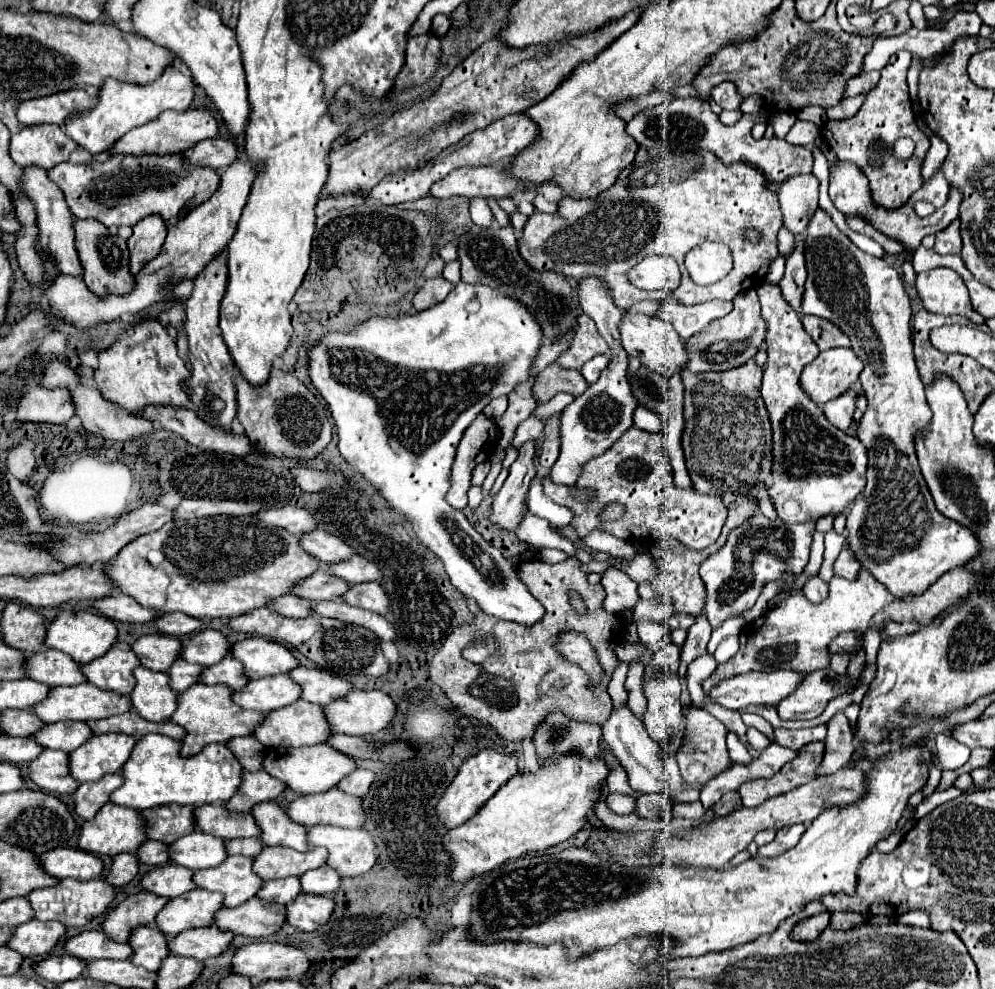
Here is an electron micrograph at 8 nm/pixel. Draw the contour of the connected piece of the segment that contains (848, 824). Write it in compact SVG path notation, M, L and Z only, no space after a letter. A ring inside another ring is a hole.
M901 730L899 732L903 736L903 746L897 748L897 750L885 750L881 754L873 754L869 758L869 770L867 770L867 792L863 794L863 798L859 798L857 802L853 804L847 804L847 806L831 806L827 808L823 814L819 814L811 826L805 830L805 834L801 836L801 840L797 842L795 848L779 854L779 856L773 856L773 858L747 858L745 862L741 862L739 866L735 868L723 868L723 870L711 870L711 868L695 868L695 866L683 866L683 864L651 864L651 866L623 866L623 864L617 864L613 860L605 860L601 858L599 854L595 854L593 850L589 848L567 848L563 852L531 852L523 858L517 858L517 860L511 860L511 862L505 862L501 864L499 868L487 872L481 882L477 884L473 896L471 896L471 918L469 918L469 924L467 924L467 930L469 930L469 936L479 942L479 944L493 944L493 942L503 942L503 940L509 940L509 942L531 942L531 944L537 944L537 946L551 946L555 942L559 942L563 948L565 948L565 956L569 962L575 962L587 954L593 954L597 950L603 950L603 948L609 948L613 944L617 944L619 940L627 940L631 936L659 936L659 938L669 938L673 942L673 946L669 950L665 950L663 946L659 946L659 952L661 954L667 954L669 958L685 958L685 956L703 956L703 954L709 954L709 952L721 952L721 950L729 950L729 948L735 948L739 944L747 944L751 940L755 940L757 936L761 934L767 934L767 932L773 932L781 920L785 920L787 916L795 914L795 912L801 912L805 908L805 904L809 904L811 900L819 900L821 896L829 894L829 892L853 892L855 888L855 880L857 880L857 868L859 868L859 862L875 848L875 844L883 838L887 838L889 834L895 832L897 828L897 822L899 818L903 816L905 812L905 806L909 802L909 798L921 790L927 782L927 776L929 776L929 764L937 760L937 750L931 748L931 742L927 742L927 736L921 734L921 738L907 738L907 730Z

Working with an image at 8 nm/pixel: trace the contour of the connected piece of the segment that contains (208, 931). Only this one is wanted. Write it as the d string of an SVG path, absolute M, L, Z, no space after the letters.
M193 928L189 932L181 932L175 938L169 938L171 952L177 956L191 956L195 960L207 960L223 954L233 942L235 934L225 932L221 928Z

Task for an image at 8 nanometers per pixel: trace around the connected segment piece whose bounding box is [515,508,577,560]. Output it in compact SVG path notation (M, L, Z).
M525 508L523 520L519 522L515 534L523 542L527 542L531 546L537 546L537 548L559 548L569 558L577 560L577 556L575 556L577 548L569 540L563 540L561 536L555 536L555 532L549 530L549 522L543 520L543 518L539 518L539 516L535 516L529 508Z

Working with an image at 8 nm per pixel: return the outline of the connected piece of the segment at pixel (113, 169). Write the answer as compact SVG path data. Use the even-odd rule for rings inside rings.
M143 154L107 156L103 162L91 160L87 164L63 162L49 170L51 180L61 188L69 210L75 218L93 218L103 226L135 226L145 216L157 212L165 220L177 218L181 208L191 200L191 208L207 200L219 188L219 174L209 166L193 166L181 156L173 154Z

